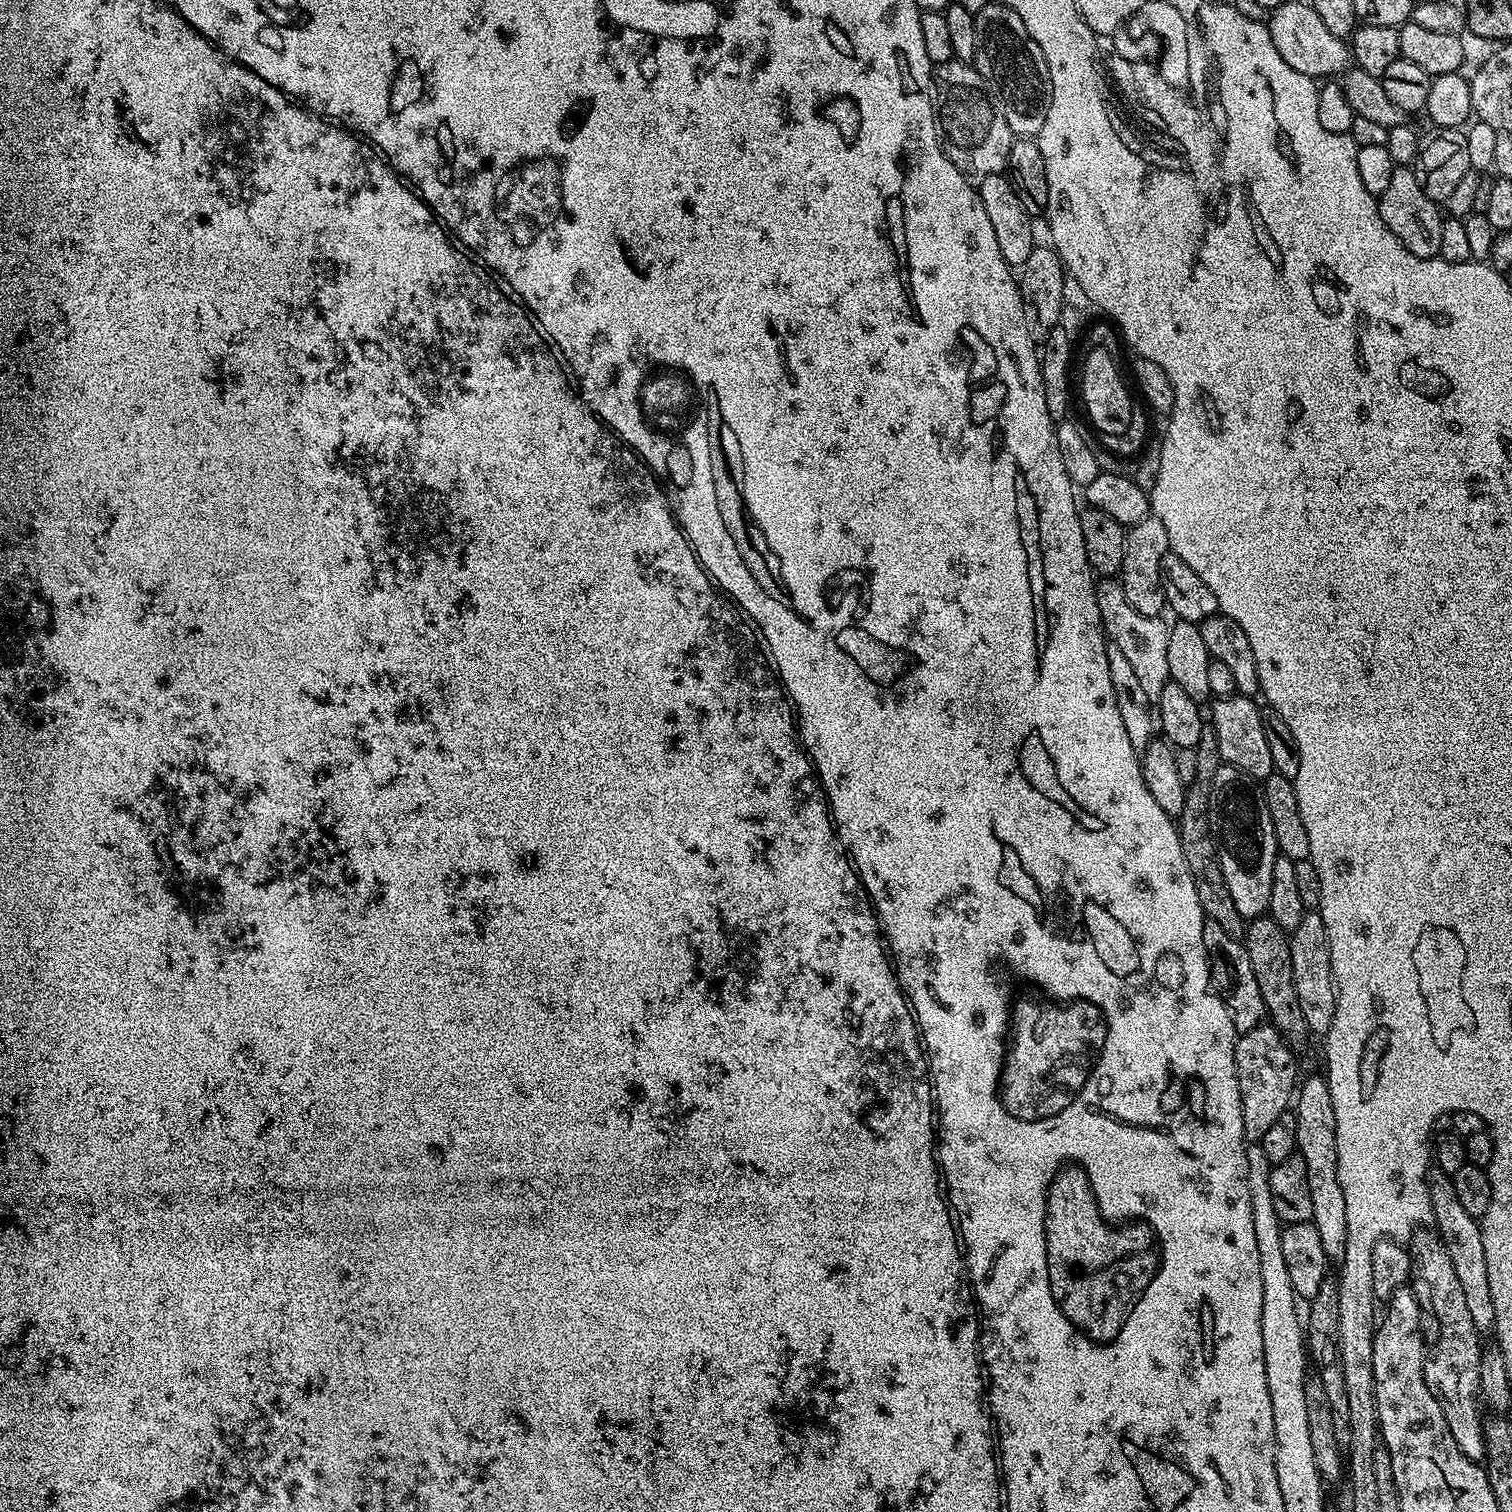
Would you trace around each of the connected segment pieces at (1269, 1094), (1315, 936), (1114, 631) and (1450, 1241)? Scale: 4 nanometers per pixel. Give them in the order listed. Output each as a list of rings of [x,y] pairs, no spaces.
[[[1271,1022],[1259,1024],[1254,1030],[1243,1033],[1236,1042],[1236,1073],[1238,1074],[1238,1086],[1240,1087],[1240,1097],[1242,1098],[1242,1126],[1244,1127],[1244,1139],[1248,1142],[1259,1142],[1262,1134],[1266,1134],[1266,1130],[1270,1130],[1270,1126],[1274,1122],[1278,1122],[1278,1118],[1282,1118],[1282,1114],[1289,1111],[1290,1105],[1294,1100],[1294,1093],[1298,1088],[1298,1075],[1296,1076],[1296,1056],[1292,1053],[1293,1045],[1285,1039],[1283,1033],[1275,1027]]]
[[[1305,911],[1302,922],[1290,933],[1288,941],[1290,960],[1293,962],[1293,982],[1298,1003],[1302,1008],[1305,1026],[1309,1033],[1317,1032],[1320,1038],[1327,1037],[1334,1022],[1336,1009],[1336,979],[1330,966],[1330,938],[1326,934],[1326,922],[1319,911]]]
[[[1116,578],[1096,580],[1096,601],[1105,637],[1111,644],[1118,646],[1118,650],[1122,650],[1126,662],[1130,662],[1130,667],[1138,677],[1146,698],[1153,702],[1159,701],[1162,690],[1170,683],[1168,679],[1170,666],[1166,662],[1169,621],[1138,614],[1138,610],[1130,606],[1130,601],[1126,598],[1126,590]]]
[[[1432,1170],[1428,1174],[1428,1189],[1432,1206],[1432,1220],[1436,1228],[1435,1235],[1446,1246],[1446,1254],[1450,1254],[1450,1262],[1454,1262],[1454,1274],[1458,1274],[1458,1283],[1466,1298],[1470,1318],[1474,1326],[1482,1334],[1495,1329],[1494,1298],[1490,1295],[1490,1277],[1486,1271],[1486,1250],[1482,1246],[1480,1221],[1477,1217],[1466,1214],[1466,1209],[1458,1202],[1458,1194],[1454,1191],[1452,1178],[1442,1171]]]

